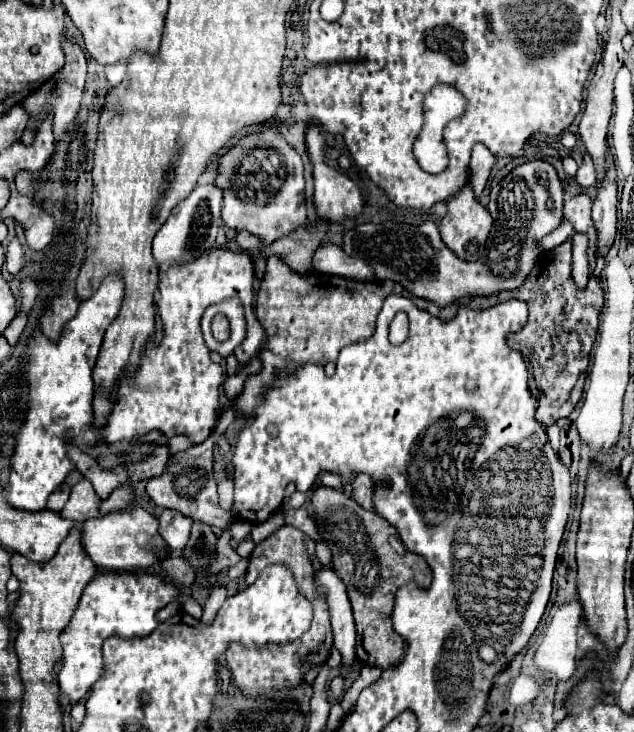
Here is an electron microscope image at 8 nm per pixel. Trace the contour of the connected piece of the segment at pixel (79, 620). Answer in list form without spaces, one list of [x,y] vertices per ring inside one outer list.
[[[100,572],[84,588],[82,598],[74,610],[72,620],[60,634],[64,646],[64,670],[60,670],[58,682],[62,694],[72,702],[80,702],[88,690],[100,678],[102,670],[102,642],[108,636],[120,638],[138,638],[150,634],[158,622],[156,612],[164,608],[170,600],[178,596],[178,588],[168,578],[148,574],[148,572]]]

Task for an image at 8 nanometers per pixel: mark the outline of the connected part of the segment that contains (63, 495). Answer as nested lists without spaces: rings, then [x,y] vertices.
[[[66,486],[66,492],[62,490],[62,492],[54,492],[50,498],[48,498],[48,506],[46,508],[50,508],[50,510],[54,510],[54,512],[60,512],[62,508],[64,508],[64,504],[68,502],[68,496],[70,496],[70,488]]]

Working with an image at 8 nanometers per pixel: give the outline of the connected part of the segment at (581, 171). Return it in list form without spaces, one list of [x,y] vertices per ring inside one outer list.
[[[586,152],[584,154],[584,162],[582,166],[578,168],[578,174],[576,174],[576,182],[582,186],[582,188],[588,188],[596,182],[596,168],[594,168],[594,160],[592,156]]]

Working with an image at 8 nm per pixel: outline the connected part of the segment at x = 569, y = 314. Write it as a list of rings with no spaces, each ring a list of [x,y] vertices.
[[[572,240],[544,252],[524,284],[512,290],[512,298],[520,298],[528,304],[530,316],[526,326],[508,336],[508,346],[520,352],[532,366],[536,386],[540,390],[536,420],[544,426],[554,424],[560,418],[572,414],[578,404],[586,370],[590,362],[590,350],[596,340],[598,320],[604,306],[604,288],[594,274],[584,290],[574,284],[572,278]]]

